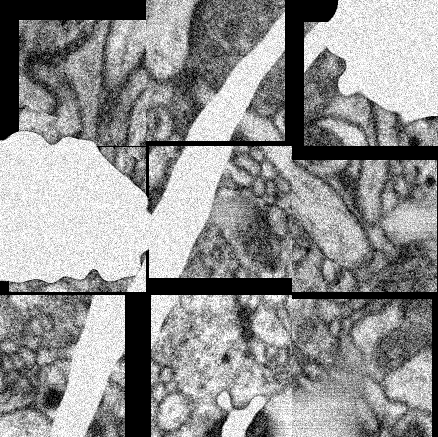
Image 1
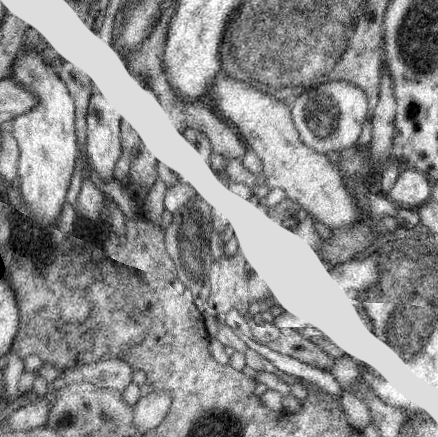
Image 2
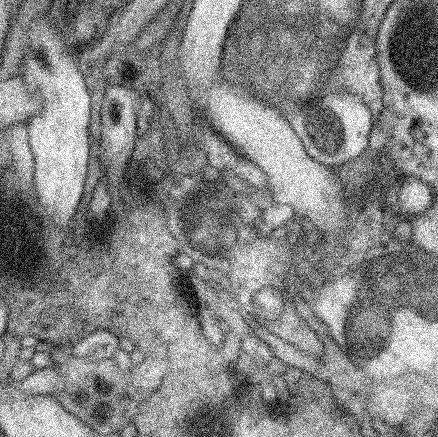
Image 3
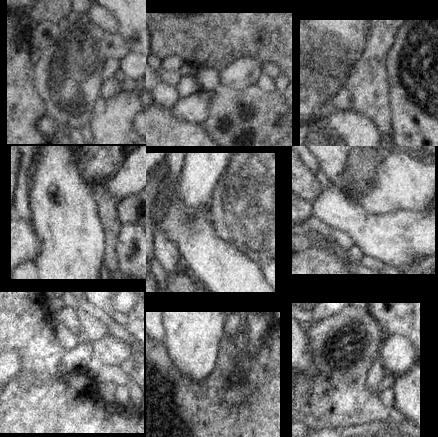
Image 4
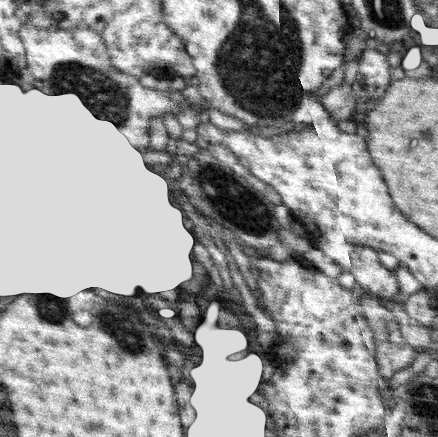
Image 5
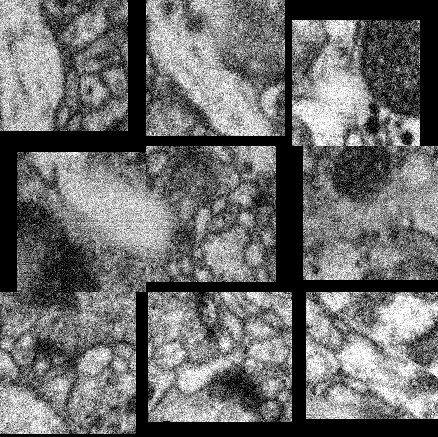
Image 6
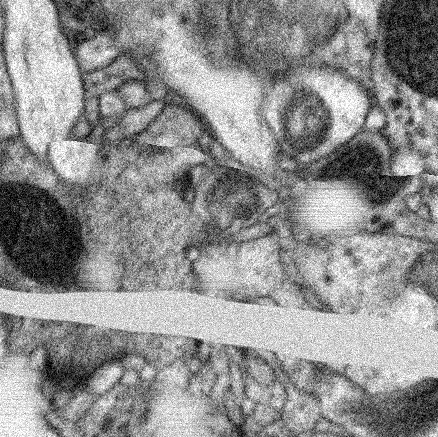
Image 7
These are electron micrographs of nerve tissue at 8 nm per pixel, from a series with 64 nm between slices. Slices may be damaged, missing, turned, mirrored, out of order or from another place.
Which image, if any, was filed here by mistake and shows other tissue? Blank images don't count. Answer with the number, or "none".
5

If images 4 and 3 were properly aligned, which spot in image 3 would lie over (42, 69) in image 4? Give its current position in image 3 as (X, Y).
(173, 214)

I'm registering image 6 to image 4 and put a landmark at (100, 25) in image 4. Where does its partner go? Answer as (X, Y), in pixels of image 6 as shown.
(213, 155)

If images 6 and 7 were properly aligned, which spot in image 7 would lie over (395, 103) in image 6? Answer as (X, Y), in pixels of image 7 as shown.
(418, 84)

